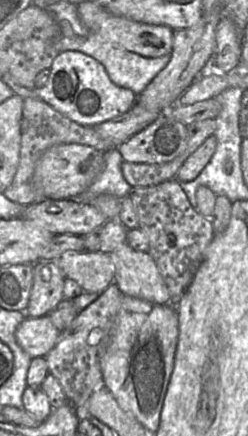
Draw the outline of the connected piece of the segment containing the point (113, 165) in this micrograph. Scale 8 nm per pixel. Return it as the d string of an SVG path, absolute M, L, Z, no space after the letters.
M117 148L105 151L103 170L78 199L83 202L91 202L100 194L109 194L119 198L127 197L132 187L123 177L121 171L123 161Z

